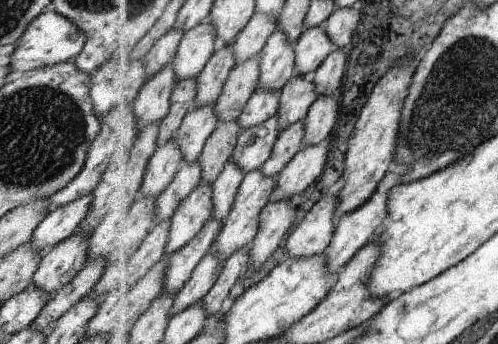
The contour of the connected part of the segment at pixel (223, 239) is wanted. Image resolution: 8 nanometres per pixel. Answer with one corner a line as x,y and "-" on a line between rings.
257,168
257,170
246,174
239,188
239,194
235,198
235,204
231,208
231,213
225,220
225,224
223,224
223,230
221,230
221,234
219,234
217,240
213,242
213,249
217,252
217,258
221,262
228,261
233,254
253,242
255,236
257,236
257,232
259,232
259,216
261,216
261,212
263,212
265,206
271,203
269,200
271,200
273,190
277,188
277,178
278,176
265,176
262,168

